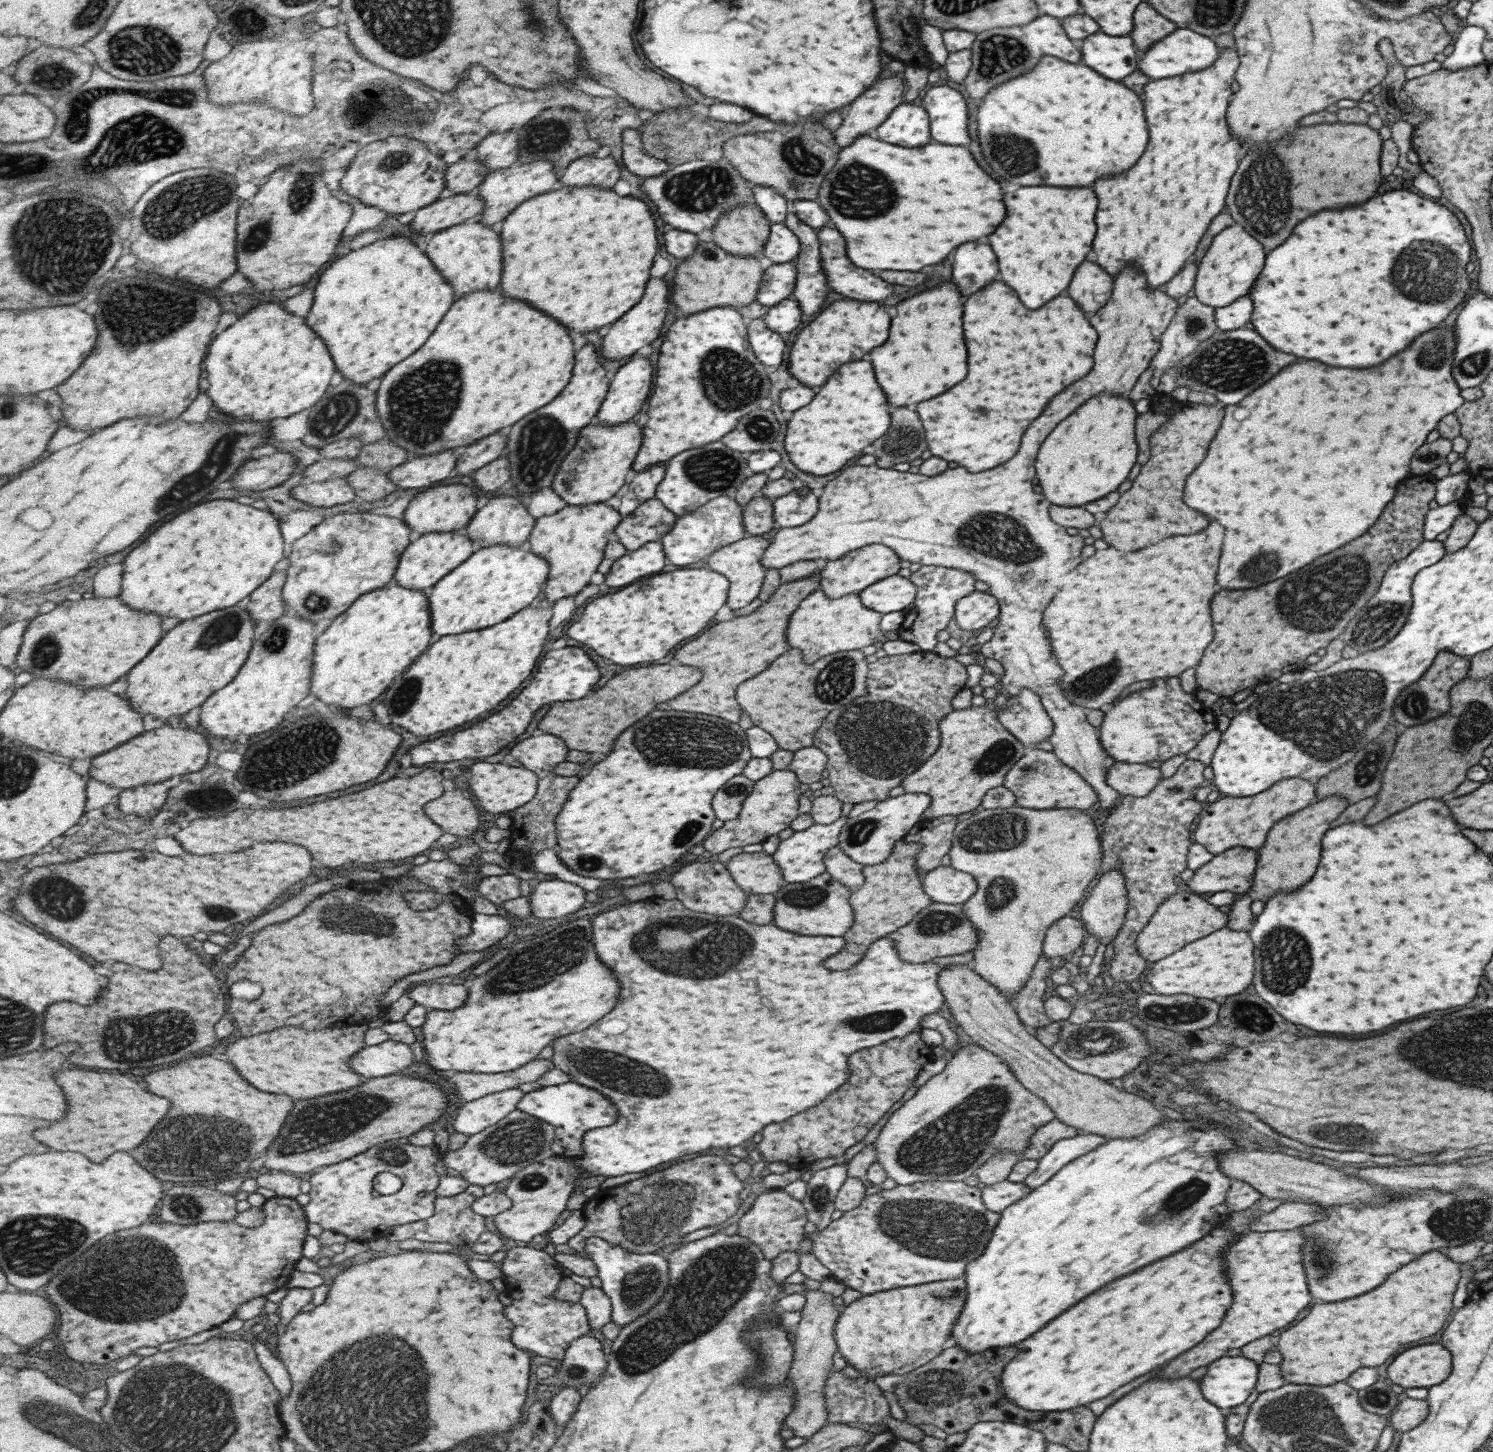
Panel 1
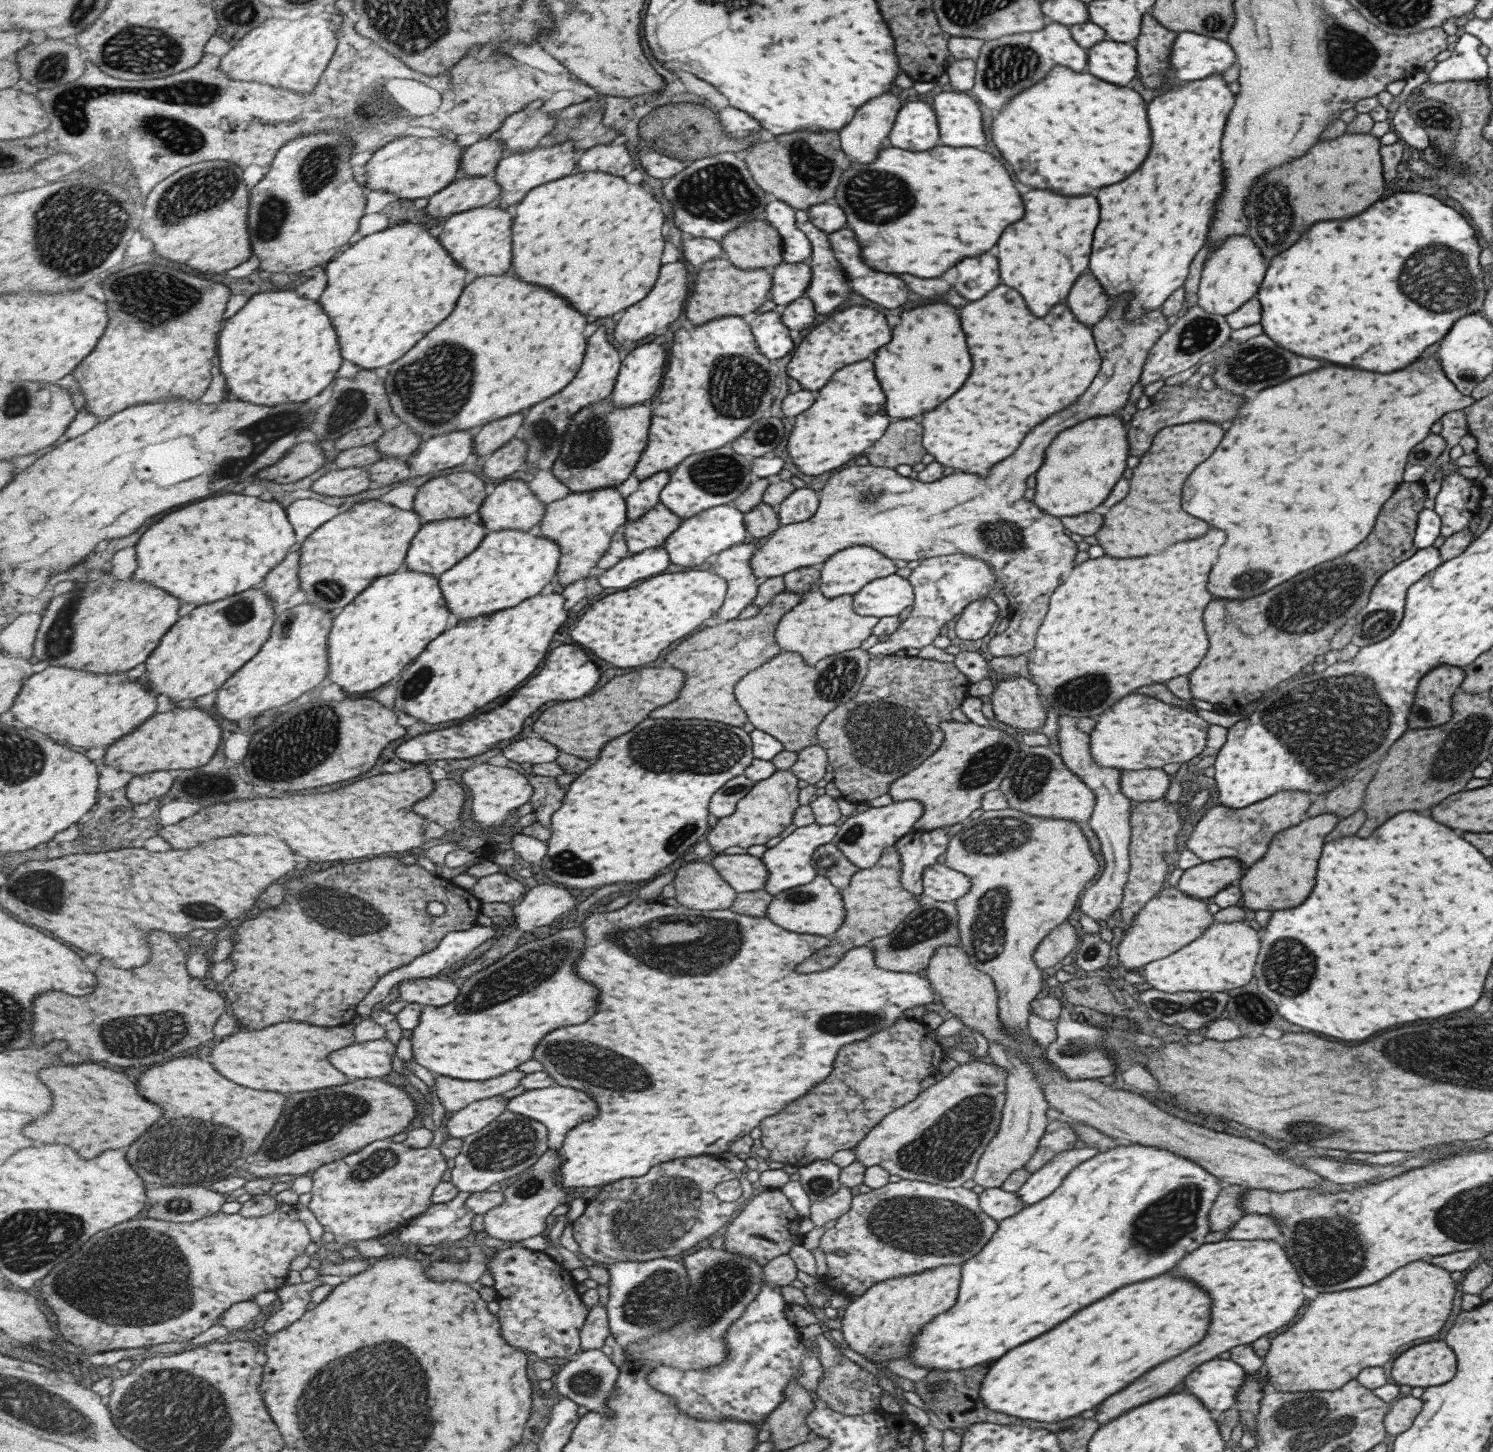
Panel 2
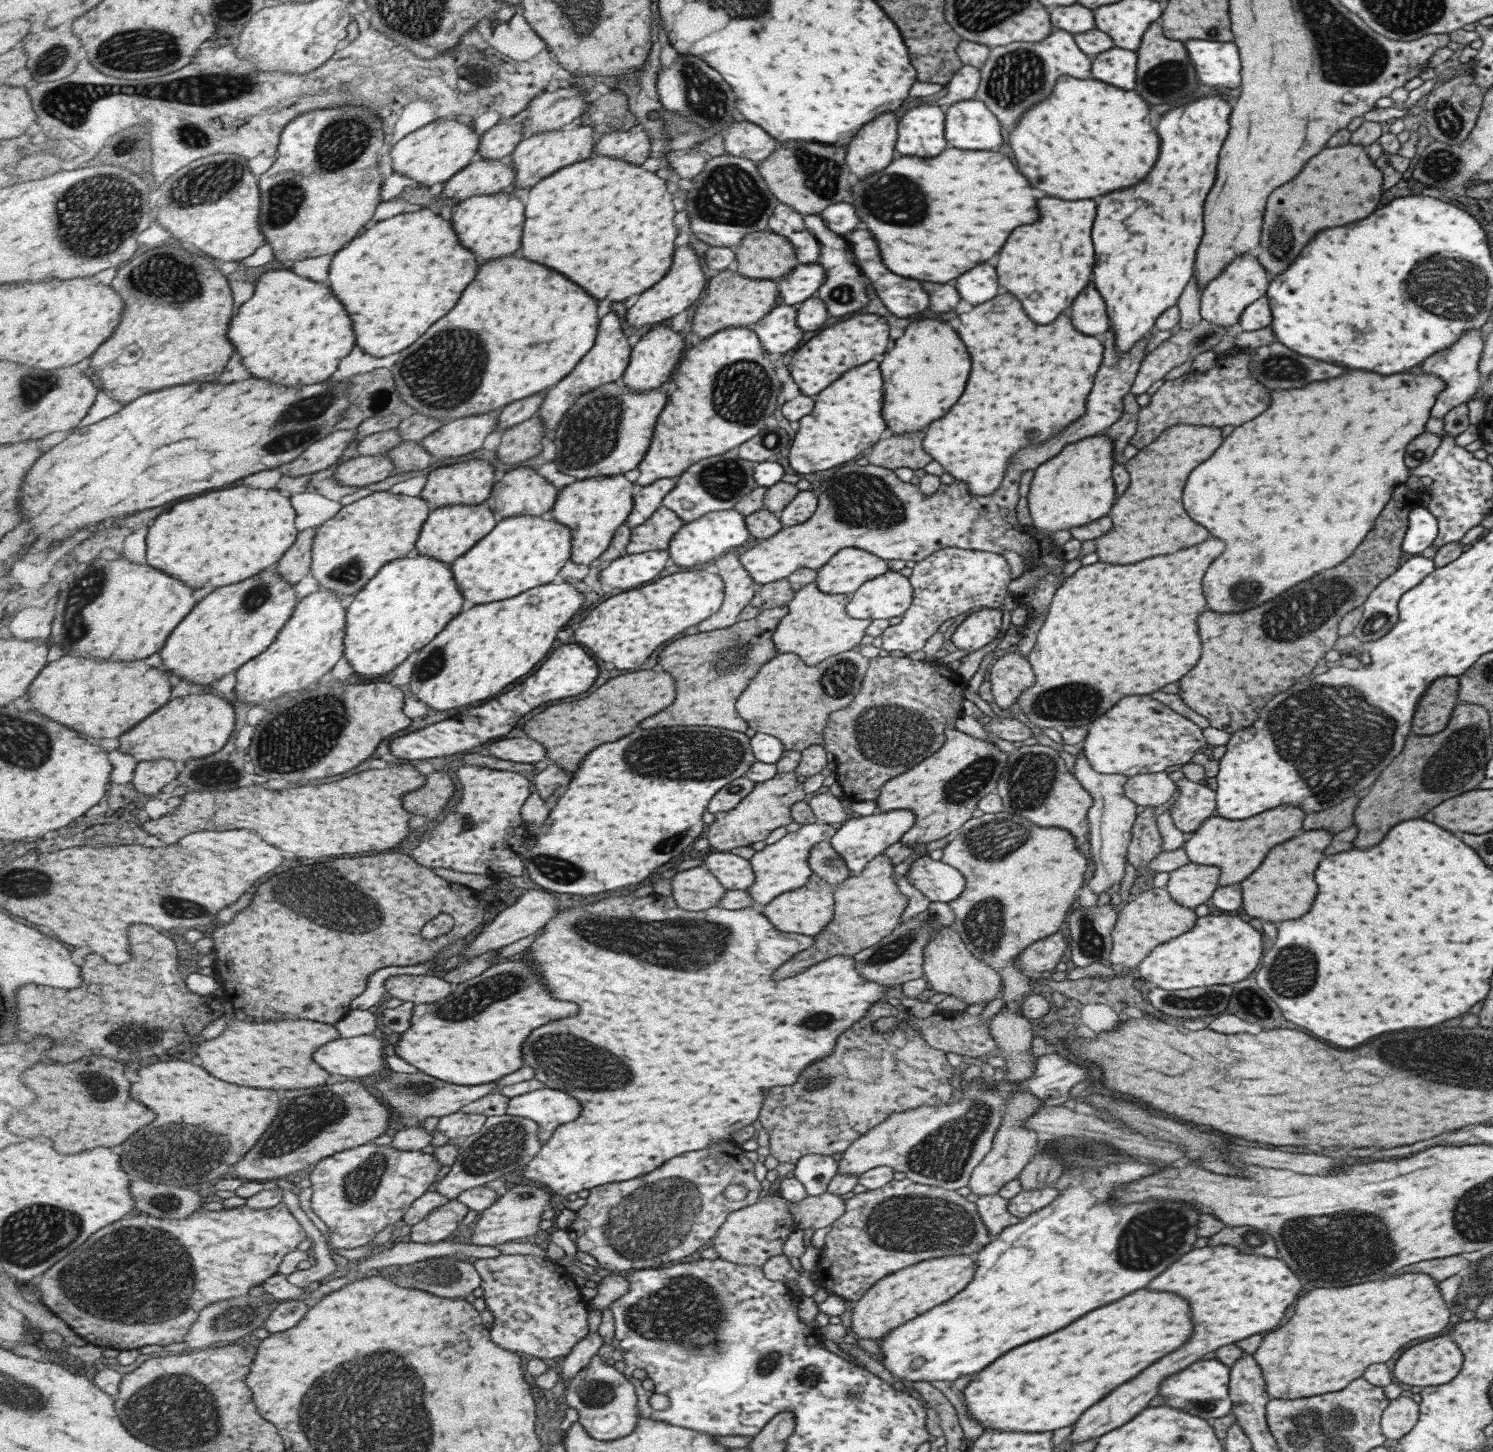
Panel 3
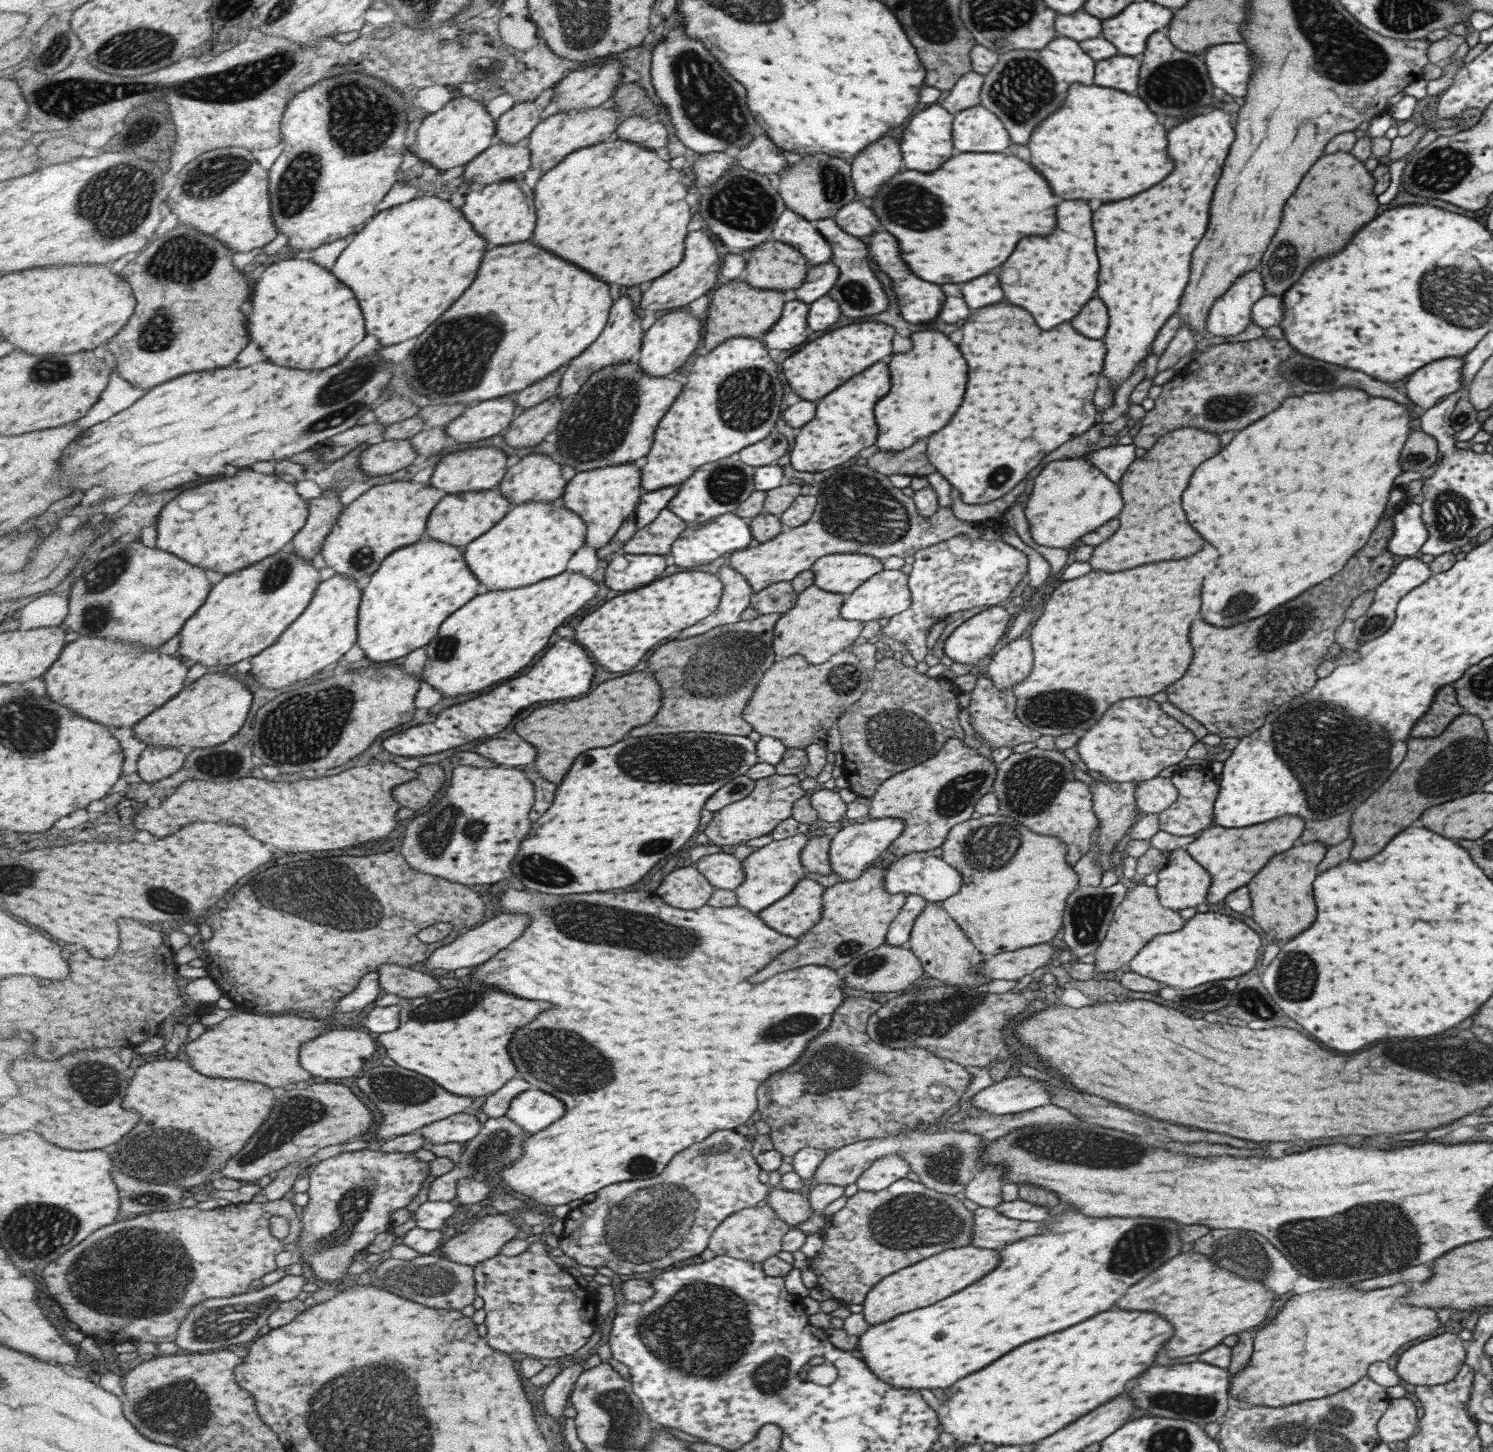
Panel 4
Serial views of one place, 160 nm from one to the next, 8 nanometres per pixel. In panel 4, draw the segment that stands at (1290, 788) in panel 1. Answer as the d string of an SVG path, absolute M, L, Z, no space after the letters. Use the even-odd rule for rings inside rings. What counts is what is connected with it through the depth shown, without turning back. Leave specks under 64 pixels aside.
M1288 816L1237 830L1227 830L1225 827L1212 824L1197 834L1197 838L1183 849L1206 873L1209 873L1211 886L1208 888L1205 903L1217 904L1235 888L1245 886L1273 855L1291 848L1303 829L1304 822L1301 818Z

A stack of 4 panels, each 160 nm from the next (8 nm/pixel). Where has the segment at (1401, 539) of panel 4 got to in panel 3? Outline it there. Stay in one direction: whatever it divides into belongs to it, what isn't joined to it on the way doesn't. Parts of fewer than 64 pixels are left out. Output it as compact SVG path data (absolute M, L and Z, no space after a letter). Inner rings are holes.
M1417 506L1409 511L1401 548L1411 555L1419 555L1421 550L1432 546L1438 528L1436 518L1425 508Z

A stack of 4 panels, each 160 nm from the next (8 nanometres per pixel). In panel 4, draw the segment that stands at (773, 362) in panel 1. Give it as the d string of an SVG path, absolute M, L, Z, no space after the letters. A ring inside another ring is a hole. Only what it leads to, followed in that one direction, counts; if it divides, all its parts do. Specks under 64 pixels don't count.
M799 299L784 302L783 314L775 322L776 326L762 337L765 346L777 353L805 342L805 338L807 338L805 328L808 326L807 316L808 303L805 304Z

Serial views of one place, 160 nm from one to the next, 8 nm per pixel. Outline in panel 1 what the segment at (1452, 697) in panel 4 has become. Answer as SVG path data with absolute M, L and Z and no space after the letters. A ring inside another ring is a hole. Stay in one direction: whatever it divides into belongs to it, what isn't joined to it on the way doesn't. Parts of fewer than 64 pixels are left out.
M1449 651L1437 653L1425 672L1415 682L1397 693L1396 700L1393 701L1393 718L1403 726L1415 726L1444 715L1450 707L1448 703L1449 689L1467 676L1469 666L1470 659L1468 657L1462 657Z

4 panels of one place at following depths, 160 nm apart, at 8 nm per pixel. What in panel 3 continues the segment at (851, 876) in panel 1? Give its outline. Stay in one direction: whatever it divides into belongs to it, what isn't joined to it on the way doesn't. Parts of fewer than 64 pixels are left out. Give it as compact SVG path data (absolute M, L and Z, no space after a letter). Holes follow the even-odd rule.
M828 841L817 842L808 854L808 868L812 874L829 884L843 882L851 876L842 858L831 848Z

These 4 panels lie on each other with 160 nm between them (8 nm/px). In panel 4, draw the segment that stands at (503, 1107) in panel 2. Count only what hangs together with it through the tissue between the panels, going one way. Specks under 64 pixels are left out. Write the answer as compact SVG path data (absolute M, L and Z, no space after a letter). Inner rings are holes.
M469 1112L459 1113L437 1122L432 1122L423 1128L415 1130L418 1135L434 1144L447 1144L447 1142L459 1142L466 1144L472 1141L483 1128L475 1115Z

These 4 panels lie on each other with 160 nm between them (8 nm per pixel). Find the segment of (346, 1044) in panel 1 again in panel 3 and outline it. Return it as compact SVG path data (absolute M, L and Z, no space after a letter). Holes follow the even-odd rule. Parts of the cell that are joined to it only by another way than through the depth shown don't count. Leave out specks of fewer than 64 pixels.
M231 1020L229 1024L231 1026L219 1038L209 1040L197 1048L197 1054L203 1060L203 1066L213 1076L239 1086L257 1086L257 1088L271 1088L271 1090L313 1088L313 1086L327 1084L327 1080L331 1078L331 1074L313 1060L313 1054L327 1042L333 1042L342 1037L336 1025L313 1022L313 1020L293 1020L293 1022L283 1020L283 1022L269 1022L269 1024L249 1024L249 1022Z

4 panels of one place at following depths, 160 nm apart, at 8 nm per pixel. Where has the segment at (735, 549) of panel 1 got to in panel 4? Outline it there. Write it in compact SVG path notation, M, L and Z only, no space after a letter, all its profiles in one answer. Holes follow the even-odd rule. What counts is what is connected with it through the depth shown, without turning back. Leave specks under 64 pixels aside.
M728 561L719 568L721 580L725 583L725 596L721 605L711 617L704 618L703 621L693 625L689 630L683 630L677 638L696 637L714 628L725 625L735 625L741 621L741 614L749 606L752 587L749 586L744 574L734 569Z

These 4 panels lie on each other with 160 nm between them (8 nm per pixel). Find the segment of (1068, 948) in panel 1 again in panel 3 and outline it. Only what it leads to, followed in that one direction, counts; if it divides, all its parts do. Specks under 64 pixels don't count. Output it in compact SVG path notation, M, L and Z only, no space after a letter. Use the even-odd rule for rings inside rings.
M1061 930L1050 934L1047 938L1033 942L1025 947L1014 960L1024 976L1035 977L1045 970L1051 970L1063 956L1067 943L1061 935Z

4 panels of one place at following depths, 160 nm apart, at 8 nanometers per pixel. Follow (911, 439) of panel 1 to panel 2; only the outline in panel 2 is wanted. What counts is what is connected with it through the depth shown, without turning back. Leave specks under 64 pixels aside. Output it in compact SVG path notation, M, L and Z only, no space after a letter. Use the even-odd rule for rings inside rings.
M910 418L895 420L871 448L863 450L863 456L867 456L871 466L894 469L905 464L912 467L921 462L925 454L921 448L922 433L919 423Z

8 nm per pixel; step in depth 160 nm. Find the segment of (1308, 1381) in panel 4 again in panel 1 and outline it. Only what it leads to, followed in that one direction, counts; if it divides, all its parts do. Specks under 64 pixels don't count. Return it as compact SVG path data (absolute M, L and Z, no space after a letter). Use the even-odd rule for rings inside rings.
M1441 1250L1426 1252L1414 1258L1407 1266L1401 1266L1395 1274L1391 1274L1381 1286L1375 1290L1361 1294L1357 1298L1329 1302L1329 1304L1315 1304L1309 1314L1279 1334L1277 1352L1281 1354L1281 1376L1285 1383L1311 1384L1311 1386L1329 1386L1333 1382L1345 1380L1351 1372L1365 1366L1379 1366L1389 1356L1393 1356L1403 1344L1433 1336L1437 1330L1443 1328L1443 1320L1451 1312L1453 1293L1456 1290L1457 1280L1462 1273L1459 1263L1447 1258Z

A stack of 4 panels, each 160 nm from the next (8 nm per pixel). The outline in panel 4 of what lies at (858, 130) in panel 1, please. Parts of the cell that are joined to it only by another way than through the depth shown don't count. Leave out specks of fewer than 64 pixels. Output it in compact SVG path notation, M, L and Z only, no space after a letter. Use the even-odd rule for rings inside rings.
M885 134L877 142L865 146L861 154L855 154L849 163L850 180L855 194L871 198L881 184L899 170L899 146L895 138Z

